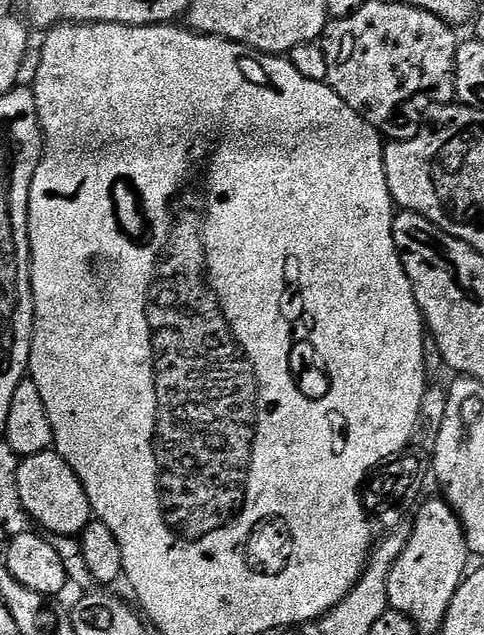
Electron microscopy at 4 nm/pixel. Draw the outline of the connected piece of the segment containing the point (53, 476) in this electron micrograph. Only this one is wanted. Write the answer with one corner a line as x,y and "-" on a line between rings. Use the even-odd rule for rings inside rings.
49,451
33,457
25,457
20,462
17,471
18,492
22,499
22,507
31,520
41,525
41,530
49,534
57,533
67,537
75,537
83,533
94,514
90,507
90,499
74,471
59,453
-
44,528
44,529
43,529

